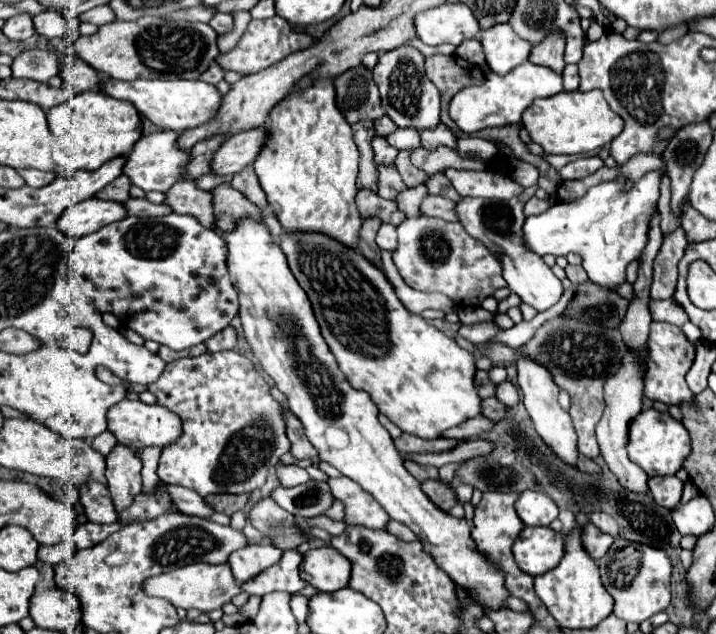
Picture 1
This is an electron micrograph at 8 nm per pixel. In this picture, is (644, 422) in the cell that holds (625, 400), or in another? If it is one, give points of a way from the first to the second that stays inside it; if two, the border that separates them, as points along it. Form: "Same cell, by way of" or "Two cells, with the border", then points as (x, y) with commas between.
Two cells, with the border (642, 410), (630, 424), (627, 451), (629, 459), (633, 463), (640, 465), (648, 477)

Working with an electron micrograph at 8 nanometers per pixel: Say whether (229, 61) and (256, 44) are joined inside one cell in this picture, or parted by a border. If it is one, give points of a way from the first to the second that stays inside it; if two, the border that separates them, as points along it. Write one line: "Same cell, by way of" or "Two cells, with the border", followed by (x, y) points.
Same cell, by way of (245, 54)

